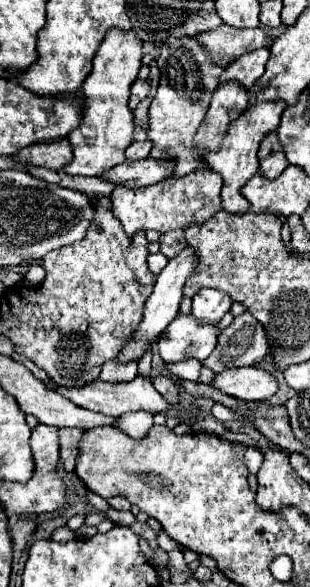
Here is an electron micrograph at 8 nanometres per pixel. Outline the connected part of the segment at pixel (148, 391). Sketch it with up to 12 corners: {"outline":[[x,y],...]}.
{"outline":[[137,375],[129,383],[55,387],[75,405],[109,417],[175,409]]}

